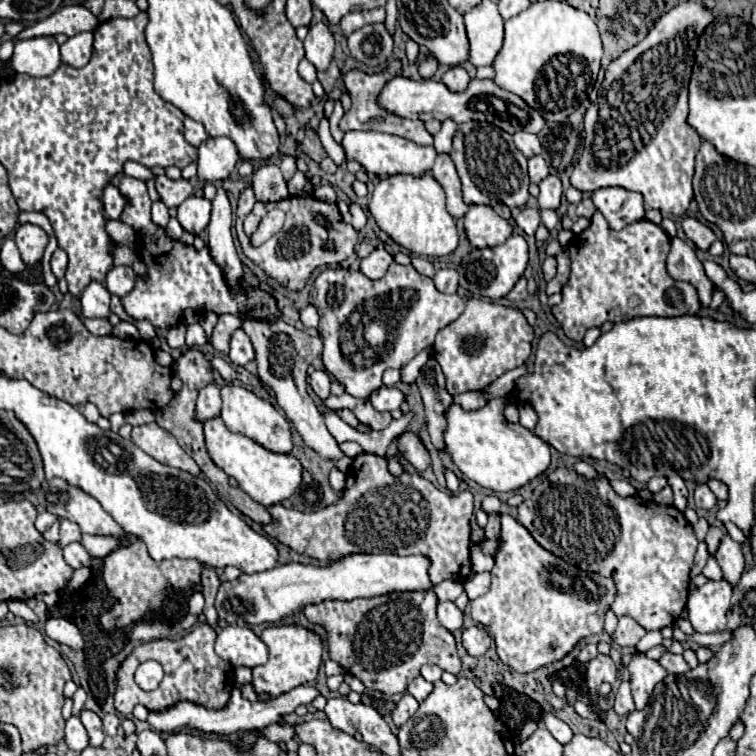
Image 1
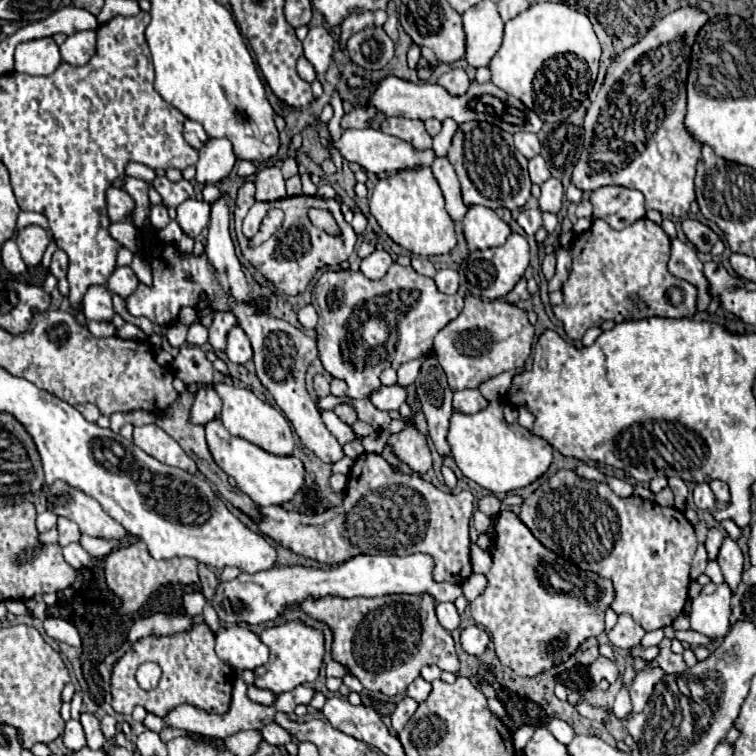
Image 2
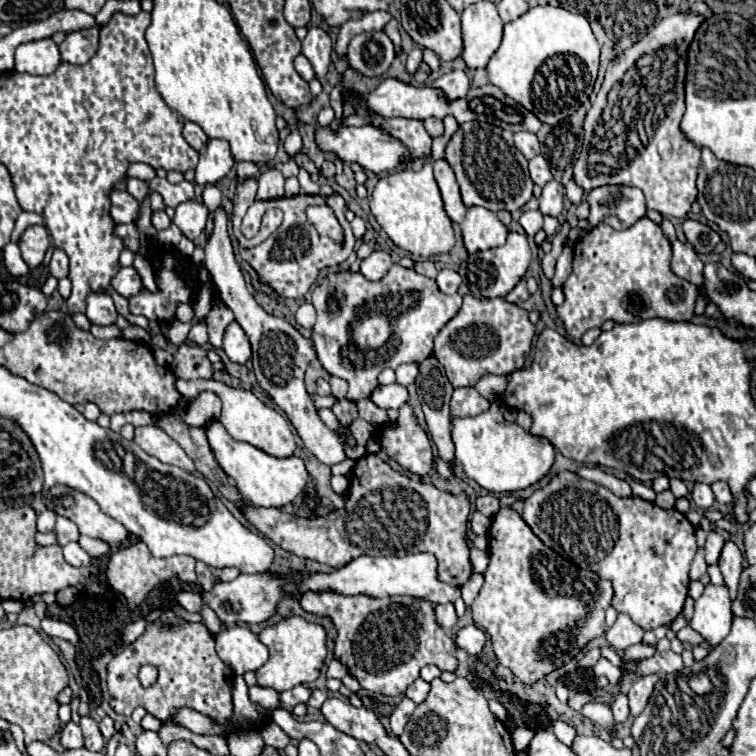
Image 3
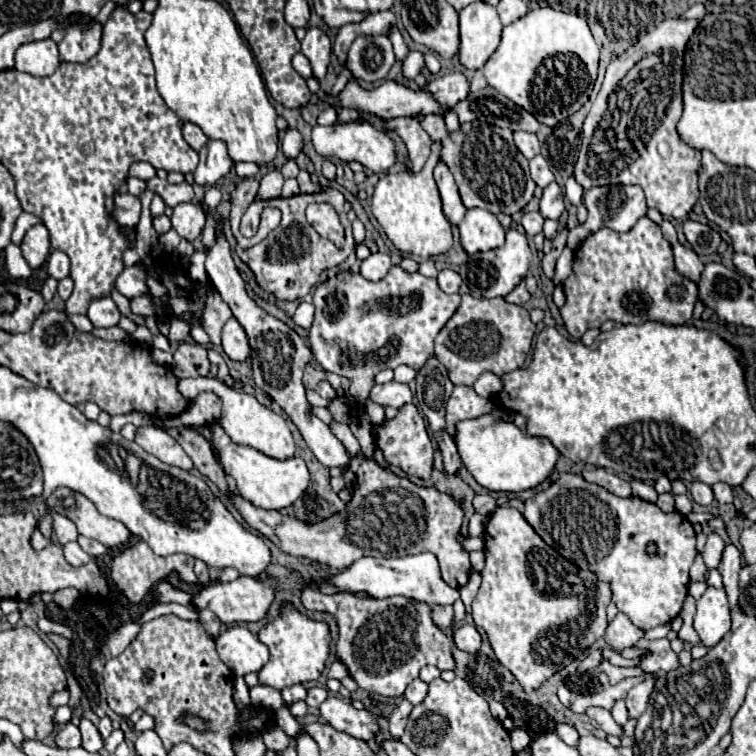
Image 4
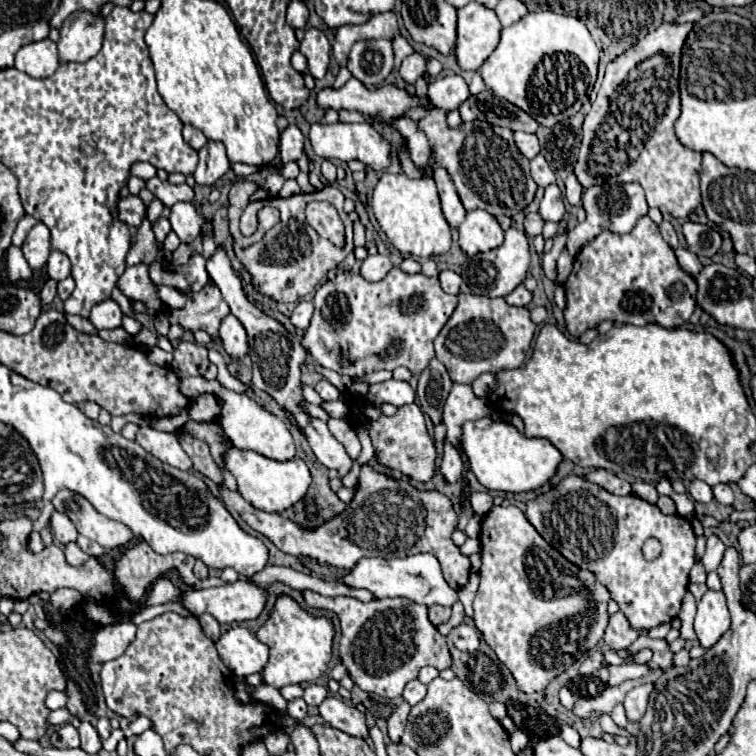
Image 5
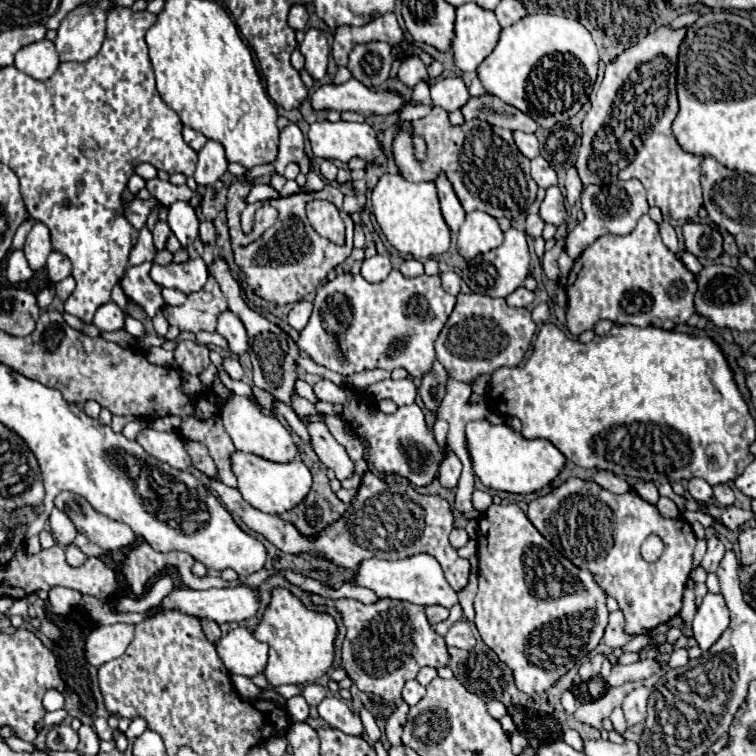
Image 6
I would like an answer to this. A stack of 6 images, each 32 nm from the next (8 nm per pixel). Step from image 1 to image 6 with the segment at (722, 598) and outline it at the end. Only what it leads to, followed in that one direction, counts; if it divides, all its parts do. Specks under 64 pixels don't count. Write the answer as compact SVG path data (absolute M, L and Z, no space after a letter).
M708 592L702 604L698 606L698 612L692 622L694 638L700 644L700 648L708 650L722 636L728 624L730 624L730 614L724 604L724 596Z

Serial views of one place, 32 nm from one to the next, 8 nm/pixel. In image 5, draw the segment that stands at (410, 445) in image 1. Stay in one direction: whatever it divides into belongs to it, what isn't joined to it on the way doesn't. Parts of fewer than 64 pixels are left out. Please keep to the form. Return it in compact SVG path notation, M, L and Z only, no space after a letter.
M406 404L402 408L398 408L398 412L388 418L382 416L380 420L370 420L368 422L368 430L370 430L370 438L372 444L380 456L380 464L388 466L388 468L396 468L402 474L418 480L418 482L428 482L434 474L434 458L436 458L436 450L434 450L434 440L430 438L426 424L424 424L424 414L416 404Z

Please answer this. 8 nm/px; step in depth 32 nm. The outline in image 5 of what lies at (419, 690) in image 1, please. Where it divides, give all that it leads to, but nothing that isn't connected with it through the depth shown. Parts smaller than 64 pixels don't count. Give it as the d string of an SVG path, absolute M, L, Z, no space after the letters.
M412 680L412 682L408 682L406 684L406 688L404 688L404 700L408 702L408 704L418 704L424 696L426 696L426 684L422 684L420 680Z

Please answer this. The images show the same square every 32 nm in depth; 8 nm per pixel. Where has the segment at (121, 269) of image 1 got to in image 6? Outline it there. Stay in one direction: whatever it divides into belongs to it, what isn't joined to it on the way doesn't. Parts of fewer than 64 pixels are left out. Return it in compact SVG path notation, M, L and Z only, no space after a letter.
M150 262L126 268L126 274L120 280L120 286L124 290L124 294L134 300L136 304L142 306L142 310L154 318L162 308L164 308L164 300L160 296L160 286L152 282L150 278Z

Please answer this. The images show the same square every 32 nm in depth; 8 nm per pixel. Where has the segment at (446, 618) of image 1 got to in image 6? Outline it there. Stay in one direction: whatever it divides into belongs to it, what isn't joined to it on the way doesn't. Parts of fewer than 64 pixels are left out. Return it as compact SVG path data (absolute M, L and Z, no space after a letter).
M426 606L426 616L430 620L430 624L438 624L442 620L446 620L450 614L448 608L440 608L440 606Z

